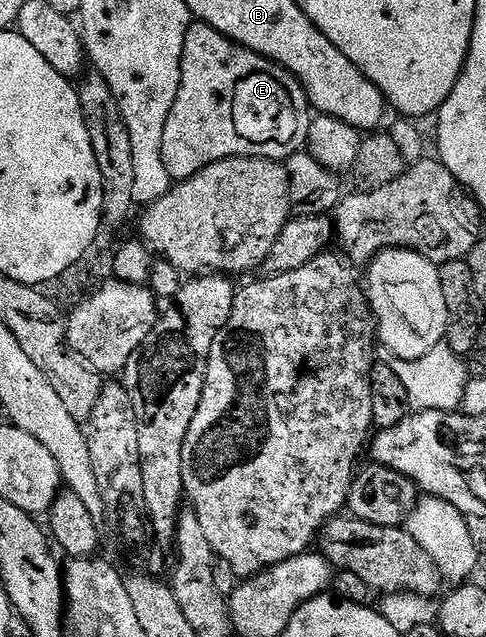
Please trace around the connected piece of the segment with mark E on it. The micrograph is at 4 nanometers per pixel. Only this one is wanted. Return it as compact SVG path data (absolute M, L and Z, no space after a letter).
M193 22L190 23L187 38L183 42L179 94L175 98L175 106L171 106L171 114L167 114L167 127L163 130L163 166L167 166L170 181L180 182L199 174L199 170L203 170L215 162L230 160L232 156L257 156L261 160L284 162L308 145L310 119L311 105L305 96L305 91L301 88L300 82L286 68L281 68L274 60L268 60L266 56L261 56L241 44L236 44L234 40L228 40L219 30L212 28L210 24Z

